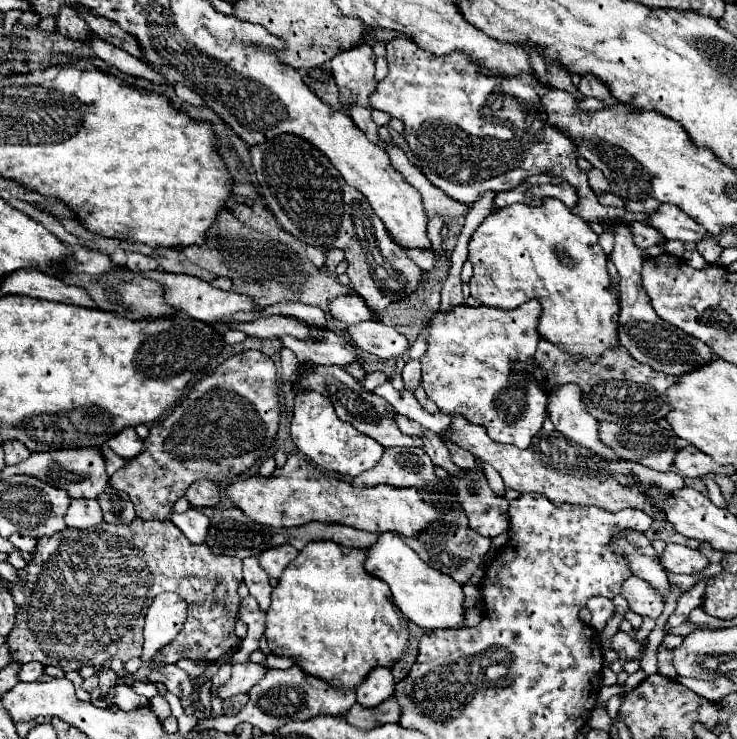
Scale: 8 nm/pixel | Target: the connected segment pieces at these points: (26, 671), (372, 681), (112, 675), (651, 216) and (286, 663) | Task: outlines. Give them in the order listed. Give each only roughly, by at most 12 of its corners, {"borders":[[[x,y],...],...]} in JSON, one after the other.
{"borders":[[[27,663],[21,667],[19,681],[37,681],[45,675],[45,665]],[[377,667],[357,687],[357,703],[375,707],[395,689],[391,669]],[[99,669],[99,689],[107,693],[117,679],[113,669]],[[661,203],[645,223],[667,239],[697,243],[707,231],[677,205]],[[267,655],[263,661],[271,669],[289,669],[299,661],[293,657]]]}

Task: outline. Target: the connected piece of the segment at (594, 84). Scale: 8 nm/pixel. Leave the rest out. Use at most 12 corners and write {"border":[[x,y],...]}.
{"border":[[583,75],[577,87],[585,97],[613,105],[613,97],[599,77]]}

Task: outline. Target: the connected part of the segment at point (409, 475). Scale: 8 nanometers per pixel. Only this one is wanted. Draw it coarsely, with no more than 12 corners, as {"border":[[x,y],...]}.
{"border":[[415,447],[385,449],[357,487],[419,487],[439,483],[427,453]]}

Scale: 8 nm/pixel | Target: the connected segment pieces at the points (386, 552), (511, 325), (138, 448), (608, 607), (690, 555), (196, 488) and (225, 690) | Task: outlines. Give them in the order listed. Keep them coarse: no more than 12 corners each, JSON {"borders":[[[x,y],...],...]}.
{"borders":[[[383,533],[365,569],[423,629],[465,627],[463,585]],[[541,303],[431,317],[423,387],[443,413],[529,447]],[[127,427],[107,445],[123,459],[143,451],[143,441]],[[591,597],[591,627],[601,631],[615,611],[611,599]],[[667,543],[661,565],[699,575],[709,559],[691,547]],[[209,479],[189,485],[185,499],[193,507],[217,505],[219,485]],[[263,663],[233,665],[231,679],[219,689],[227,699],[247,693],[269,669]]]}

